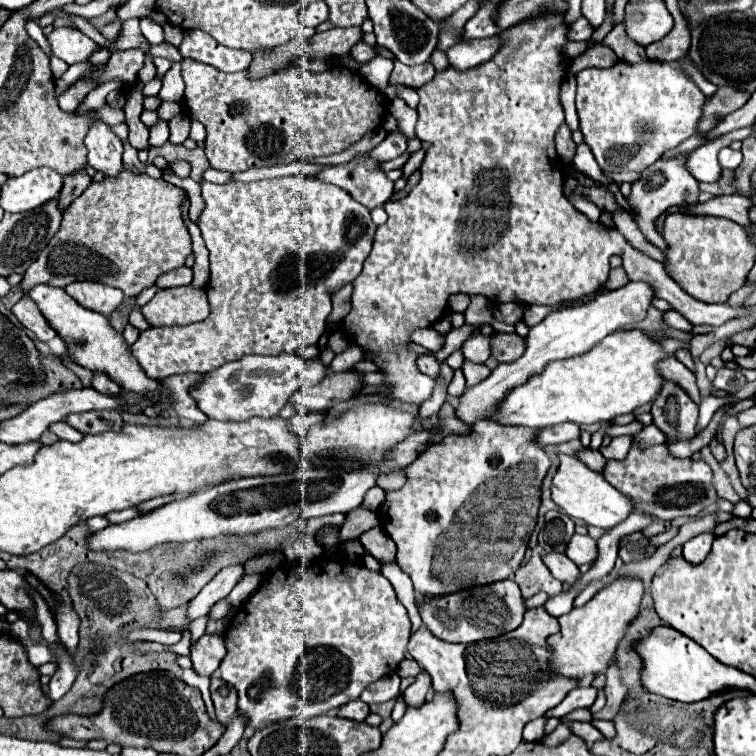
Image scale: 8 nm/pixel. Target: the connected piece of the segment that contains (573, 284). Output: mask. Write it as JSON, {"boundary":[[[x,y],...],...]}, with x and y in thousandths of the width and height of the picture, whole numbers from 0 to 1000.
{"boundary":[[[724,16],[721,21],[710,21],[710,24],[697,24],[671,40],[663,40],[660,48],[663,48],[663,63],[660,69],[647,79],[647,82],[639,82],[634,87],[628,87],[626,93],[618,93],[618,95],[602,95],[599,90],[591,90],[581,98],[575,98],[575,103],[565,111],[560,111],[552,122],[557,127],[557,135],[552,140],[552,148],[554,148],[554,159],[552,159],[552,183],[554,185],[567,185],[570,188],[570,196],[565,198],[562,209],[560,209],[560,217],[557,217],[557,238],[554,243],[541,254],[541,259],[536,259],[533,265],[517,265],[509,270],[509,278],[512,278],[512,286],[515,291],[499,302],[496,307],[496,320],[493,320],[493,331],[491,336],[485,339],[483,349],[480,349],[480,357],[478,362],[467,370],[467,394],[464,394],[464,413],[456,418],[456,434],[464,444],[464,450],[470,455],[475,455],[480,460],[483,468],[499,468],[493,476],[507,487],[507,492],[512,495],[512,511],[517,513],[512,519],[515,526],[525,526],[530,532],[544,532],[544,534],[557,534],[560,529],[565,529],[573,519],[573,511],[575,511],[575,503],[570,497],[562,497],[552,489],[549,484],[549,474],[552,468],[538,463],[536,455],[541,452],[541,442],[549,437],[549,434],[567,434],[573,429],[573,423],[581,423],[589,413],[589,405],[591,405],[591,394],[597,389],[604,389],[604,386],[615,386],[615,389],[639,389],[644,392],[652,402],[663,402],[663,399],[684,399],[684,402],[692,402],[692,405],[702,405],[702,402],[739,402],[745,397],[763,397],[774,389],[782,389],[787,386],[790,381],[795,381],[795,376],[803,373],[806,368],[806,341],[811,336],[821,339],[824,341],[824,354],[833,372],[837,373],[853,373],[853,376],[861,376],[864,386],[869,394],[877,394],[888,402],[890,410],[896,410],[898,415],[903,415],[914,429],[938,429],[938,431],[951,431],[967,421],[975,421],[975,418],[983,418],[985,415],[985,407],[978,405],[978,407],[967,407],[962,402],[935,402],[935,399],[927,399],[927,397],[919,397],[917,392],[911,392],[909,386],[903,386],[885,365],[882,360],[877,357],[877,349],[864,344],[861,339],[845,333],[843,328],[837,328],[827,315],[824,310],[816,304],[816,302],[803,302],[798,299],[795,294],[782,294],[774,283],[769,283],[763,275],[758,275],[753,270],[753,265],[747,262],[745,257],[745,233],[742,233],[742,212],[737,206],[737,198],[734,198],[734,175],[742,169],[742,164],[747,164],[747,148],[745,148],[745,140],[742,140],[742,132],[739,132],[739,122],[742,122],[742,111],[745,111],[745,101],[753,95],[753,87],[755,87],[755,79],[750,77],[747,71],[747,58],[753,56],[750,50],[753,45],[753,32],[747,29],[747,19],[731,19],[731,16]]]}

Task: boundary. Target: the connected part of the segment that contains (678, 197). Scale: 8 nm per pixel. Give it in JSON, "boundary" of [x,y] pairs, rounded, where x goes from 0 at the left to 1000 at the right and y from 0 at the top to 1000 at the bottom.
{"boundary":[[[898,204],[896,209],[888,209],[888,212],[869,212],[861,222],[856,222],[856,228],[848,230],[843,241],[835,243],[835,257],[829,259],[829,272],[840,283],[840,296],[845,299],[851,312],[876,332],[882,331],[882,323],[869,307],[869,299],[866,299],[869,288],[890,272],[898,272],[903,267],[914,267],[914,270],[922,267],[922,257],[925,257],[922,238],[906,222],[906,206],[909,204]]]}

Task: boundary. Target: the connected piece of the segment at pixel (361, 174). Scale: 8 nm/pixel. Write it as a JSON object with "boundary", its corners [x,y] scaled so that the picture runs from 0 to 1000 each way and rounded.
{"boundary":[[[459,214],[454,220],[438,220],[422,228],[419,235],[459,251],[488,278],[509,270],[520,259],[520,241],[512,238],[512,233],[501,228],[493,214]]]}

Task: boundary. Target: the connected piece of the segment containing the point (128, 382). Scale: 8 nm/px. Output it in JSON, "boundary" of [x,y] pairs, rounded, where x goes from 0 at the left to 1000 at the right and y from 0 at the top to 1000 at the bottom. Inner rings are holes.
{"boundary":[[[49,376],[46,381],[38,384],[38,394],[52,405],[62,426],[75,437],[75,442],[86,450],[89,455],[89,468],[97,474],[97,479],[118,487],[120,492],[134,489],[144,495],[155,508],[160,508],[168,519],[181,519],[181,521],[202,521],[208,526],[210,519],[210,505],[194,500],[194,495],[173,476],[173,463],[165,455],[163,444],[155,442],[147,431],[144,423],[131,415],[110,407],[102,402],[83,381],[73,381],[65,376]],[[99,452],[110,452],[110,458],[99,458]]]}

